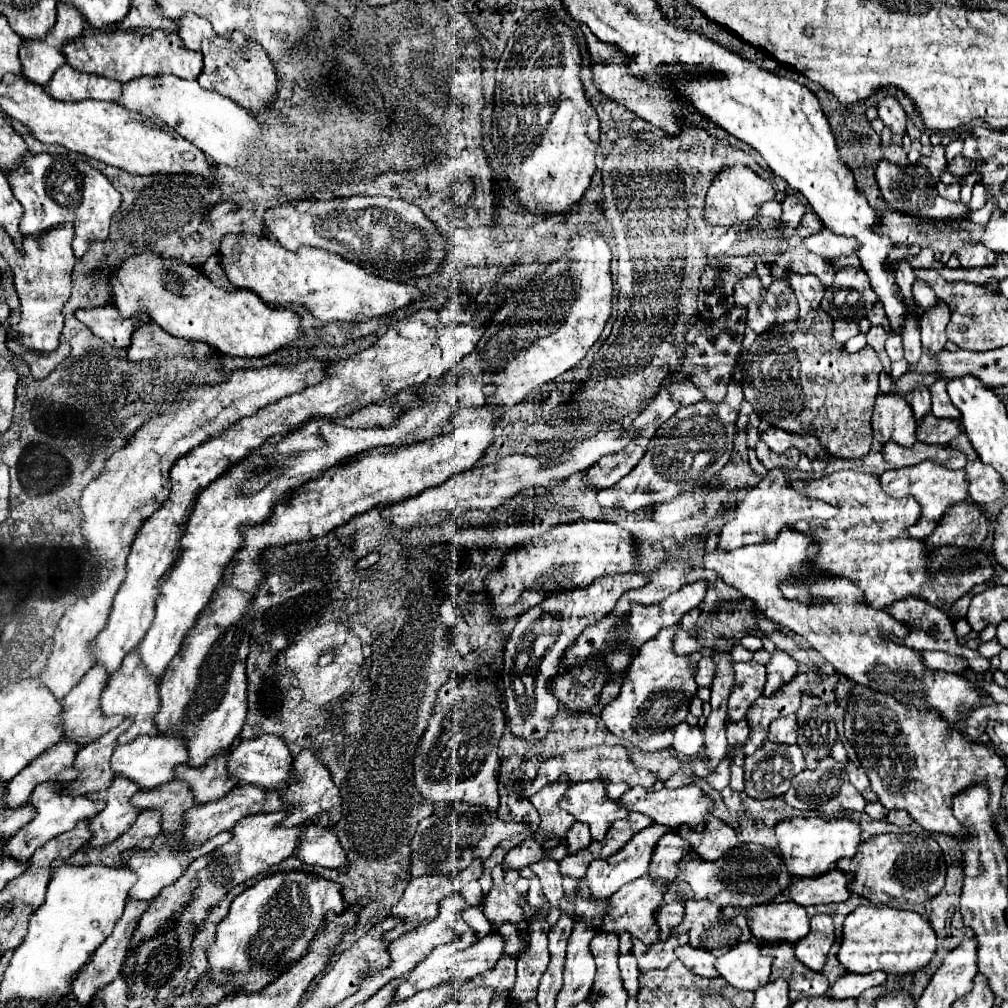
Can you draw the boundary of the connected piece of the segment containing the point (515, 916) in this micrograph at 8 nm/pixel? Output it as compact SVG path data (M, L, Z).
M520 878L516 884L512 886L504 886L504 888L496 888L492 886L486 900L484 900L484 916L492 922L494 928L498 928L502 922L512 922L514 926L518 926L518 930L522 930L524 920L522 920L522 906L518 904L520 896L524 896L528 892L528 884L530 880Z

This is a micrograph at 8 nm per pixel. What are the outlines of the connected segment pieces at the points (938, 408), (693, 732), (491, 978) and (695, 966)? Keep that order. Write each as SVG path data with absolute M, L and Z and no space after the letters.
M938 380L936 384L930 386L932 392L932 414L936 418L952 418L952 420L960 420L960 410L956 410L952 406L952 402L948 400L946 394L946 380Z
M680 722L674 728L674 750L682 754L696 754L704 744L704 732L700 726L690 726L688 722Z
M504 954L504 958L490 972L486 972L470 982L482 982L482 984L494 986L496 990L506 990L506 988L514 986L514 978L516 978L516 960Z
M682 946L676 948L676 956L698 976L704 978L716 978L718 970L714 968L714 958L710 956L708 950L702 948L692 948L692 946Z

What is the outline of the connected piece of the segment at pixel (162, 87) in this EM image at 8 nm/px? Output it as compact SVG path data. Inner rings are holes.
M170 74L134 78L132 82L122 84L122 96L116 102L140 116L162 122L192 142L198 150L202 150L208 160L232 168L248 160L250 142L260 136L256 120L242 106L212 90L202 88L196 80L182 80Z

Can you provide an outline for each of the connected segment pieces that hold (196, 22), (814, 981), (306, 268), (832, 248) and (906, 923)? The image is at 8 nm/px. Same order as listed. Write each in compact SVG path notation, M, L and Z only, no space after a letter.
M184 14L184 18L176 18L174 22L176 22L176 26L180 26L180 30L176 30L176 34L180 36L182 46L188 50L200 50L200 42L204 36L206 38L216 36L210 22L196 14Z
M780 944L780 946L766 946L766 954L774 958L772 964L772 976L770 980L784 978L790 986L790 998L798 1000L800 994L812 998L812 996L824 996L828 990L828 980L822 972L814 972L806 968L796 956L794 946Z
M226 234L220 240L218 254L220 266L224 266L232 286L256 292L266 304L302 304L322 322L364 322L368 320L368 312L394 312L408 302L422 298L422 292L414 286L372 276L364 272L362 266L348 262L338 254L312 248L290 252L266 236Z
M820 230L808 238L804 238L804 244L810 252L820 254L822 258L836 258L838 254L852 254L858 250L858 240L836 236L830 230Z
M858 906L844 920L842 948L838 960L848 972L870 974L882 970L886 974L908 974L924 968L936 952L936 934L926 918L916 912L890 906Z

